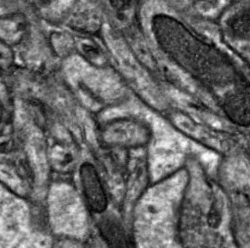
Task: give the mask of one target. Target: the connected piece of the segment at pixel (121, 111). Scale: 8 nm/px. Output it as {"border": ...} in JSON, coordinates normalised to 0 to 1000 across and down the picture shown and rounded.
{"border":[[[516,363],[496,403],[408,435],[380,456],[376,472],[400,528],[440,492],[488,476],[524,476],[564,488],[596,516],[600,565],[576,593],[592,625],[596,742],[628,738],[740,673],[740,649],[756,629],[784,637],[824,702],[840,718],[872,730],[876,673],[892,645],[892,625],[712,524],[660,460],[604,435],[528,363]]]}

